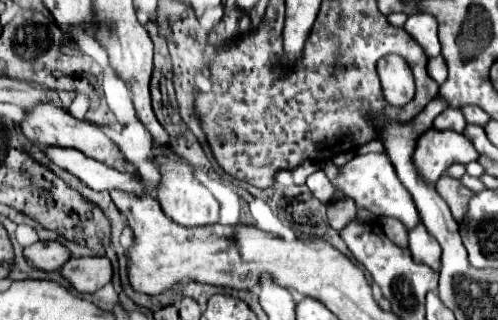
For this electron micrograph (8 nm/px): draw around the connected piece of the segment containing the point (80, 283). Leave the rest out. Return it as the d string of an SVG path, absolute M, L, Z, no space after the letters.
M71 257L61 267L63 279L79 293L95 293L105 283L111 281L113 269L105 257Z

